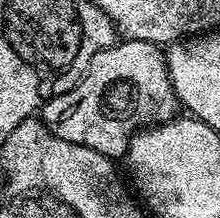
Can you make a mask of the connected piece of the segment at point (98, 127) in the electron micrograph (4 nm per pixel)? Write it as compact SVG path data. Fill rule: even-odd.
M123 39L110 48L99 50L72 91L61 92L46 101L40 109L40 119L52 134L56 134L56 138L64 138L64 142L88 146L111 158L122 158L125 157L126 150L130 147L130 138L135 132L147 126L166 124L175 119L179 112L180 101L174 93L170 72L166 69L163 49L143 40Z

